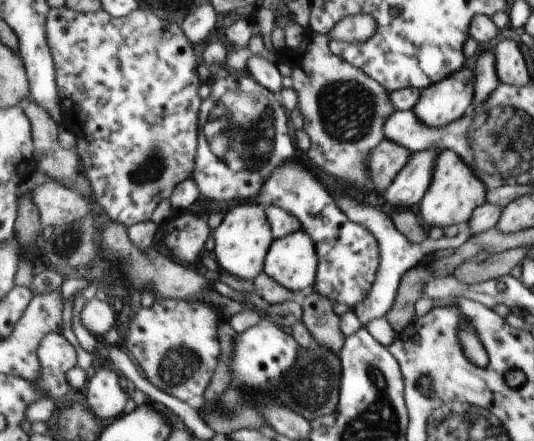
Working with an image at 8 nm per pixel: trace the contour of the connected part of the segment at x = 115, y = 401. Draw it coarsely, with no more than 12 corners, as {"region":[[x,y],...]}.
{"region":[[99,369],[84,387],[100,420],[130,408],[116,369]]}

